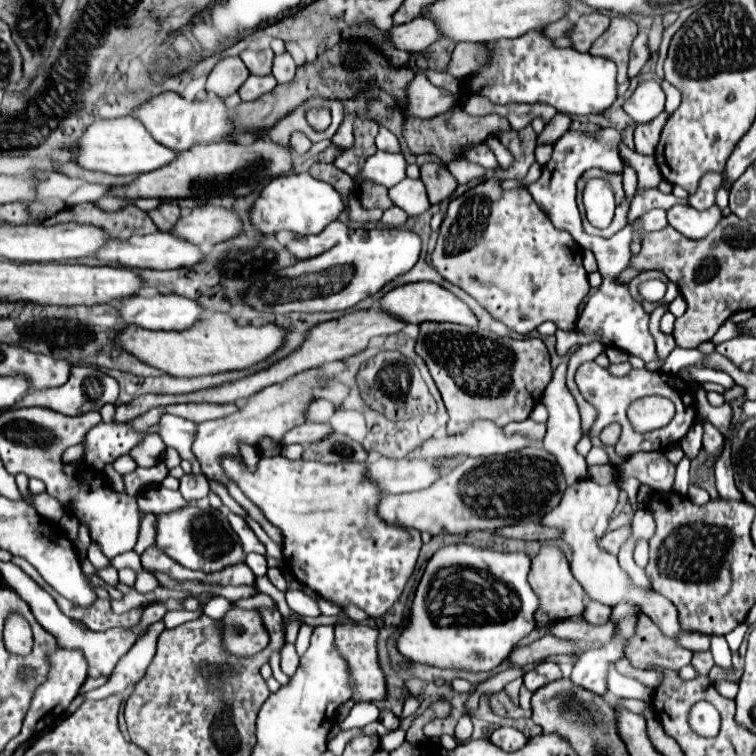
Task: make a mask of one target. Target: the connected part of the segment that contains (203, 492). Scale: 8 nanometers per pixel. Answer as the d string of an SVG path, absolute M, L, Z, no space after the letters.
M185 474L181 478L181 486L179 486L179 492L183 494L183 498L189 502L189 500L201 500L209 494L209 484L207 484L207 478L201 474L201 476L195 476L195 474Z

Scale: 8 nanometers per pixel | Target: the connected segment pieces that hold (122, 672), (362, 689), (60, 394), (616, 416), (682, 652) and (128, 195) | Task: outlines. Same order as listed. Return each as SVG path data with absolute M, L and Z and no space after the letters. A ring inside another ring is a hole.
M163 622L151 624L147 634L141 640L137 640L137 644L119 660L119 664L115 666L107 684L103 684L103 688L87 692L84 696L76 696L69 706L71 711L76 711L85 700L107 698L109 694L123 692L127 686L137 684L145 676L145 670L147 670L147 666L151 664L151 660L155 656L155 644L157 644L157 638L163 630L165 630Z
M341 622L335 624L335 644L341 652L341 656L347 660L351 668L351 678L355 680L355 700L367 700L367 702L377 702L387 698L387 682L385 674L379 666L377 660L377 636L379 630L373 626L365 626L361 622Z
M73 366L67 384L63 384L59 388L49 388L49 390L29 390L25 394L25 398L21 402L17 402L13 408L21 408L21 406L43 406L43 408L55 410L59 414L79 416L79 414L85 414L85 412L91 412L91 410L101 410L103 404L117 402L117 396L119 396L119 384L117 384L115 378L107 376L99 368Z
M591 362L591 364L581 364L577 368L577 374L575 374L575 384L579 388L579 392L583 394L583 398L593 404L593 408L597 410L597 418L591 426L591 434L597 436L601 434L601 430L611 424L611 422L619 422L623 432L621 432L621 438L619 442L615 444L615 450L625 458L625 456L631 456L639 450L645 450L645 452L661 452L665 450L667 446L679 442L687 430L695 424L695 404L693 404L693 394L691 394L691 388L679 378L679 376L671 376L671 374L665 374L665 372L649 372L649 370L631 370L627 376L613 376L607 368L601 368L599 364ZM651 394L657 394L657 396L663 396L663 398L669 398L677 412L675 412L675 418L661 430L653 430L653 432L645 432L645 434L639 434L633 430L629 418L627 418L627 408L631 406L631 402L635 402L637 398L643 398L643 396L651 396Z
M643 614L639 618L639 636L627 644L627 656L631 666L649 670L651 666L663 666L667 670L681 670L691 664L693 652L685 648L671 648L667 638L651 624L651 620Z
M257 140L249 146L245 144L201 144L199 148L189 148L187 152L177 152L175 160L159 170L141 174L129 184L111 186L109 194L101 196L95 206L105 212L115 212L129 206L137 198L163 198L163 200L181 200L197 198L207 202L211 198L229 198L237 200L259 190L277 176L291 172L291 148Z

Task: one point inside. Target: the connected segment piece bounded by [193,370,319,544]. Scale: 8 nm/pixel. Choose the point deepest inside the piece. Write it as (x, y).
(277, 409)

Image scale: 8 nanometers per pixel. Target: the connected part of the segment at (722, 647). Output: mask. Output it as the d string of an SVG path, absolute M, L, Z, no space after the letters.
M711 636L711 654L713 654L713 660L719 668L723 670L731 670L733 664L731 664L731 650L725 642L723 636Z

